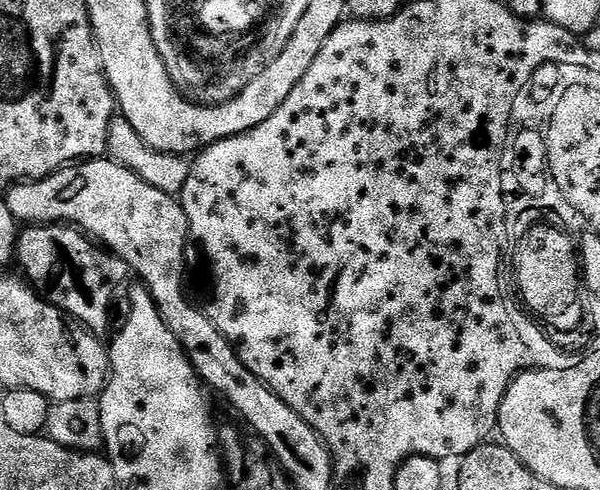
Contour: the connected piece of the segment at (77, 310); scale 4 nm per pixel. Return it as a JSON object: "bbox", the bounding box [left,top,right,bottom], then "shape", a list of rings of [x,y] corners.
{"bbox":[17,224,111,335],"shape":[[[57,224],[57,225],[32,225],[24,228],[22,232],[18,234],[18,250],[17,250],[17,264],[23,268],[22,276],[26,278],[28,282],[33,286],[36,293],[39,294],[43,300],[48,301],[51,305],[56,305],[59,310],[73,321],[79,322],[85,329],[91,330],[96,335],[103,335],[103,332],[107,329],[107,308],[111,305],[111,289],[107,286],[107,281],[103,278],[103,269],[99,266],[99,260],[105,256],[104,250],[100,248],[98,244],[92,238],[88,237],[82,229],[76,229],[73,225]]]}

